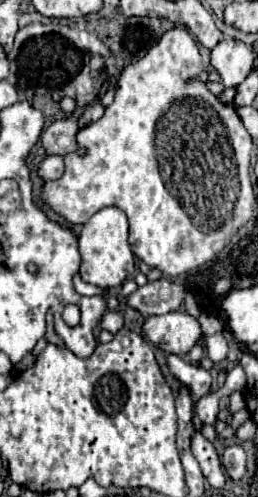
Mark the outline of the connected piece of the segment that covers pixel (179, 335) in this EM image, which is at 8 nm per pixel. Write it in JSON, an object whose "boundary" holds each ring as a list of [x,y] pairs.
{"boundary":[[[169,312],[163,316],[147,316],[143,322],[143,334],[149,342],[167,354],[187,354],[203,332],[199,322],[185,312]]]}

